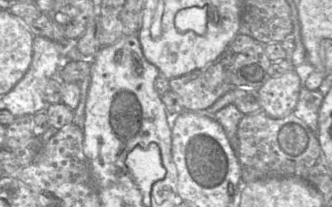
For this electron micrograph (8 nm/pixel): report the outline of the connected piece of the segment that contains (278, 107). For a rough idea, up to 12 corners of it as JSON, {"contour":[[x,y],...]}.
{"contour":[[293,69],[258,90],[274,119],[294,112],[302,82]]}

